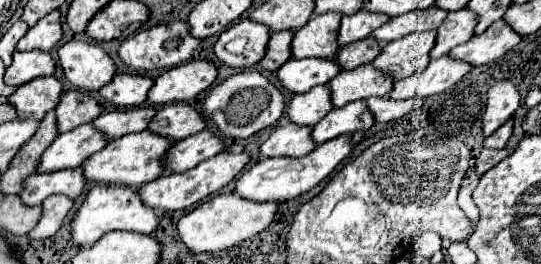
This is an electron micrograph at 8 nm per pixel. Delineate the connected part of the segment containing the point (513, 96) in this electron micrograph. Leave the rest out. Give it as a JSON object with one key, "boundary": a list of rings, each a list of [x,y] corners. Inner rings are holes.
{"boundary":[[[508,80],[494,84],[488,90],[488,102],[482,120],[484,136],[494,134],[506,120],[510,120],[518,106],[520,106],[520,94],[514,84],[510,84]]]}

